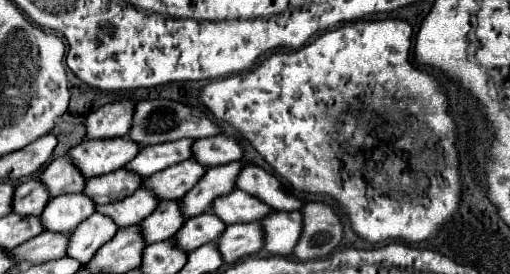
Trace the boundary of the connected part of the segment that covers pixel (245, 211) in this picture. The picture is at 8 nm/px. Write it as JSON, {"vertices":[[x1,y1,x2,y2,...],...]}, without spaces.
{"vertices":[[233,189,229,195,223,195,215,199,213,213,225,221,231,223,249,223,249,221,261,221,273,209,267,203,261,203,261,199,253,199,251,195,245,195,245,191]]}

